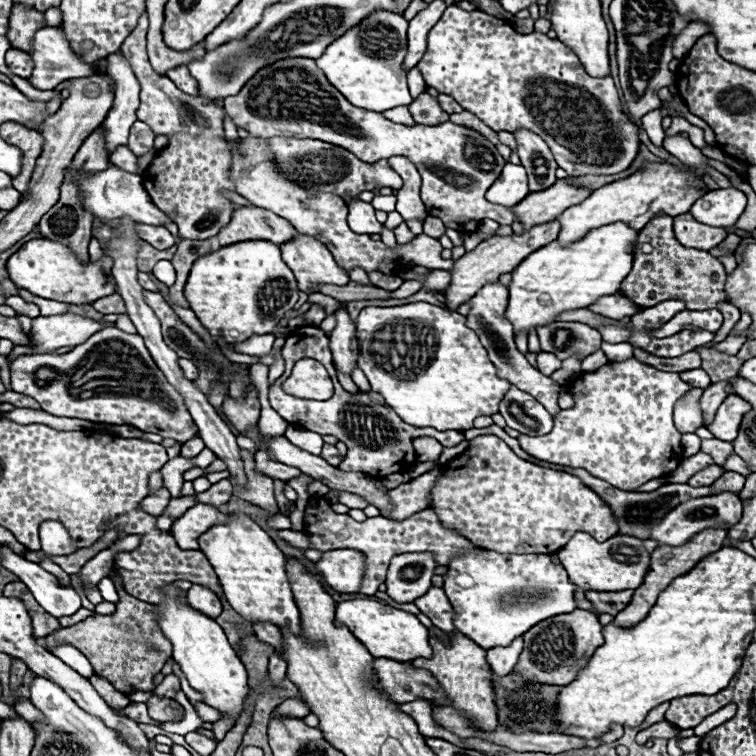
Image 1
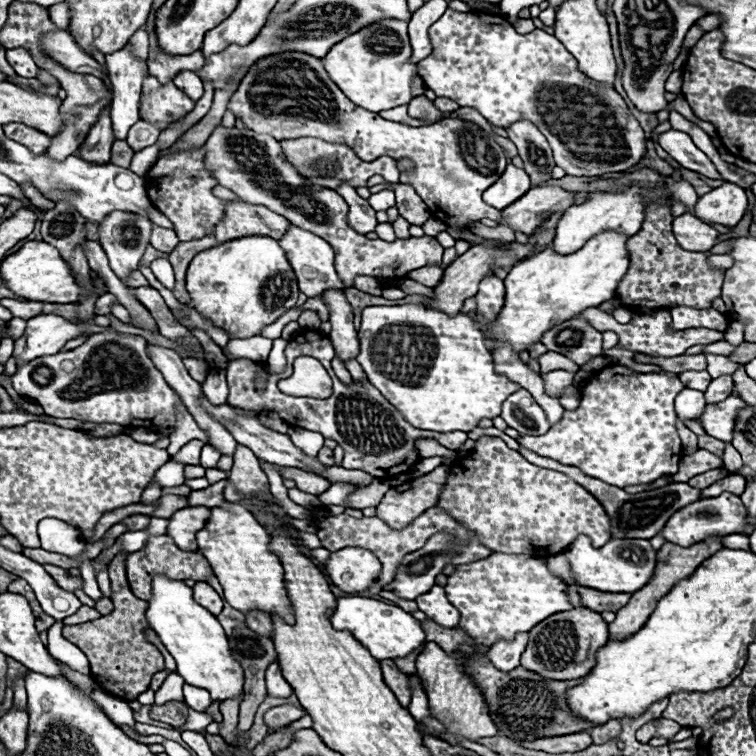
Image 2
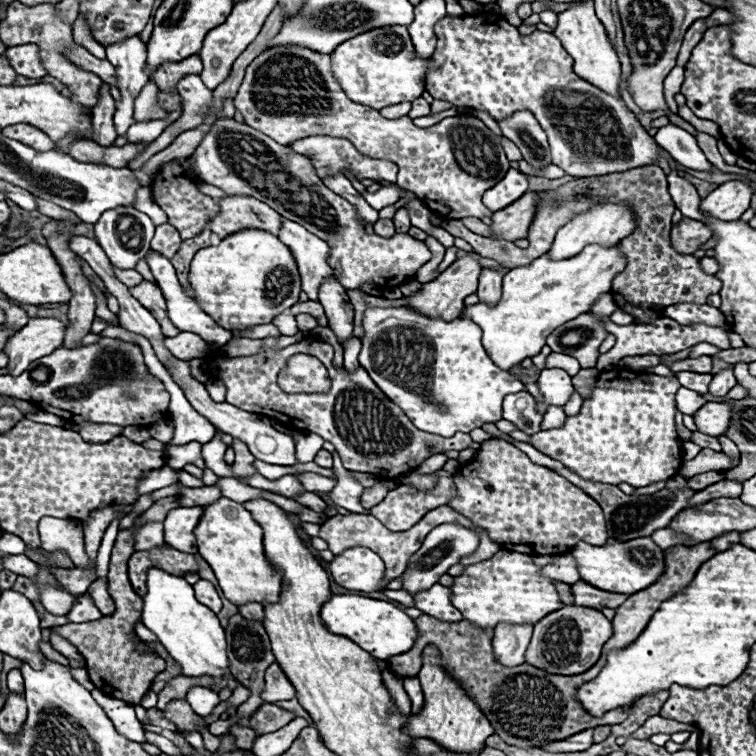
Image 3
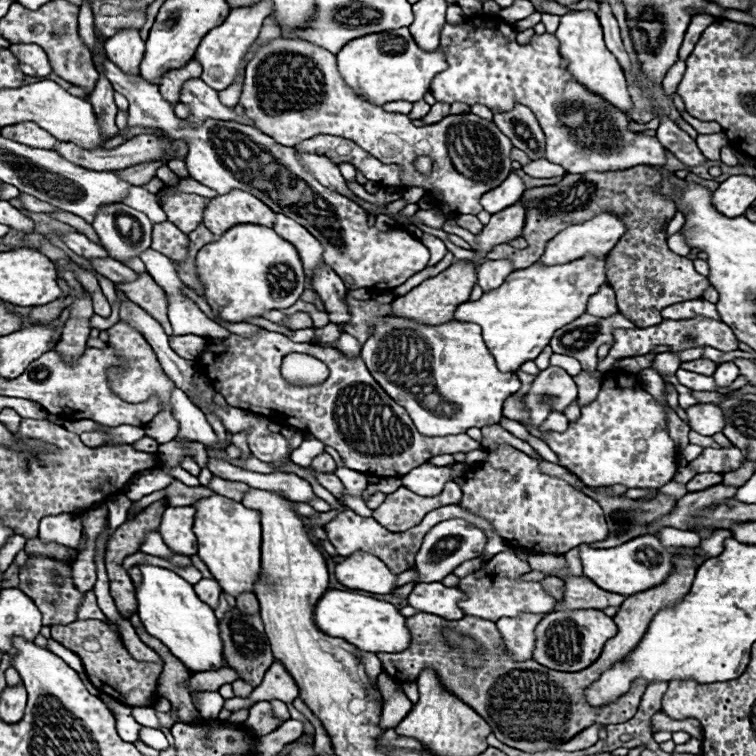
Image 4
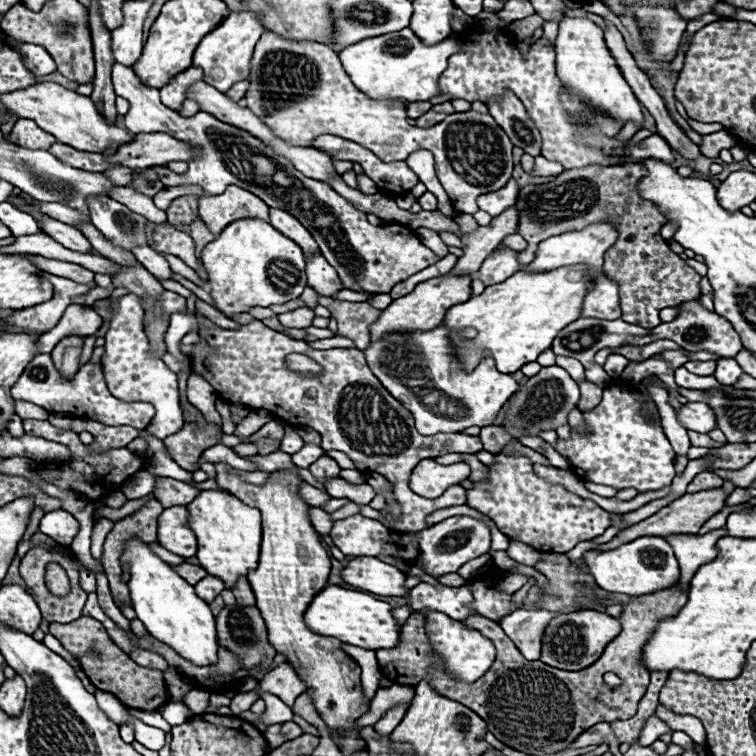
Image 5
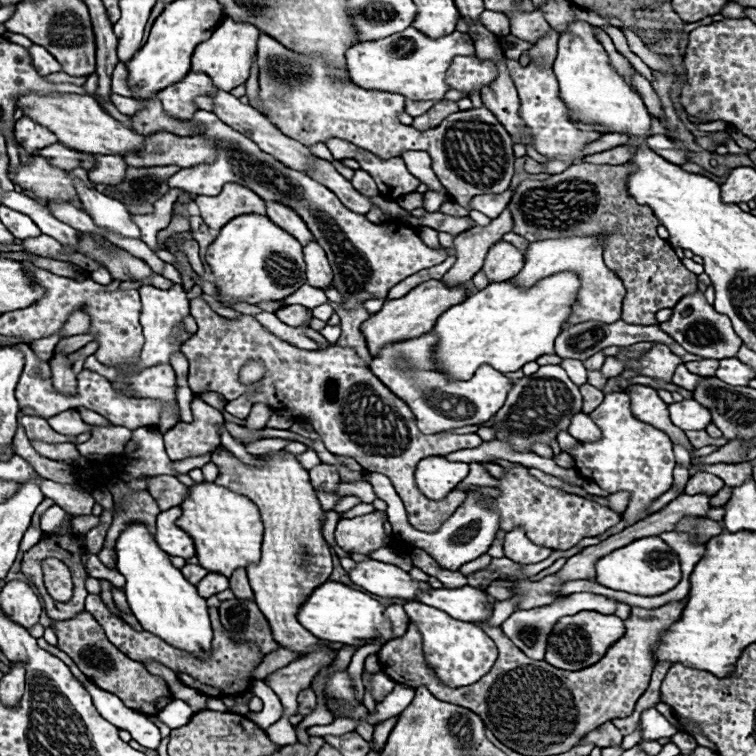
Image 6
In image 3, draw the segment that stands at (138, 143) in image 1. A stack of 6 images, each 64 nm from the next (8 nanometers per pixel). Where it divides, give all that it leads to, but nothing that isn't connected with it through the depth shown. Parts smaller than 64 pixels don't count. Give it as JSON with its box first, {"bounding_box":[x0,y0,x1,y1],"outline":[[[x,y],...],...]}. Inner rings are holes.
{"bounding_box":[128,109,182,142],"outline":[[[182,109],[169,113],[169,117],[166,120],[155,120],[150,122],[138,122],[138,124],[132,124],[128,128],[128,142],[152,142],[156,140],[162,130],[175,122],[182,114]]]}

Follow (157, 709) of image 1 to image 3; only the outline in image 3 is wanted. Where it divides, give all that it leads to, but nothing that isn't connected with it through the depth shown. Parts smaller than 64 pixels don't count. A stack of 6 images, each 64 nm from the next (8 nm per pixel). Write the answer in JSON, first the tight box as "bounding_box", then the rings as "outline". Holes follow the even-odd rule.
{"bounding_box":[164,698,200,732],"outline":[[[186,698],[172,700],[172,702],[166,706],[164,714],[166,714],[172,722],[176,722],[176,726],[178,726],[178,728],[198,732],[196,724],[200,724],[200,716],[190,708],[190,704],[188,704],[188,700],[186,700]]]}

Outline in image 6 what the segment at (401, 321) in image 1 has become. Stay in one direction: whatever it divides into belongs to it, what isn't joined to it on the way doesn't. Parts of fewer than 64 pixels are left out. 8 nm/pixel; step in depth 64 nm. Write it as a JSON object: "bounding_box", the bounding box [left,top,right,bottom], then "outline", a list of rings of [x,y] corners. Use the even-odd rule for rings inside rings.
{"bounding_box":[370,334,512,434],"outline":[[[424,334],[420,338],[412,338],[408,342],[398,342],[394,346],[384,346],[376,358],[370,362],[370,370],[380,378],[398,398],[402,398],[418,420],[418,428],[424,434],[436,434],[450,428],[474,426],[488,422],[498,408],[504,404],[506,394],[512,386],[504,374],[492,370],[492,366],[480,366],[470,380],[456,382],[452,378],[440,376],[434,360],[432,348],[436,344],[434,334]]]}

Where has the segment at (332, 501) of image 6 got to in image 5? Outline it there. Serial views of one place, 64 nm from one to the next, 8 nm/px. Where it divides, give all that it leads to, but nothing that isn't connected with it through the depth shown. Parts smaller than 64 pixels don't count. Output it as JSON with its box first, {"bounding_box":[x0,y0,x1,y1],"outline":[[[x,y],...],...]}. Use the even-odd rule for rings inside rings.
{"bounding_box":[300,482,331,507],"outline":[[[306,482],[300,485],[300,496],[305,502],[314,507],[323,506],[324,503],[331,499],[327,493],[320,491]]]}

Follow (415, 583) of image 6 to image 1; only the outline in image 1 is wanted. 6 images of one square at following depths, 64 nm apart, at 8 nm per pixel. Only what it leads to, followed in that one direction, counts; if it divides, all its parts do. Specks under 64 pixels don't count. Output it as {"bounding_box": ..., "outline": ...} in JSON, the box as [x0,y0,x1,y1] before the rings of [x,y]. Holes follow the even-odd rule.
{"bounding_box":[314,548,366,592],"outline":[[[340,548],[340,550],[328,550],[324,552],[322,560],[314,564],[314,570],[318,576],[324,578],[328,586],[332,586],[336,592],[358,592],[362,586],[362,578],[366,574],[366,556],[358,550]]]}

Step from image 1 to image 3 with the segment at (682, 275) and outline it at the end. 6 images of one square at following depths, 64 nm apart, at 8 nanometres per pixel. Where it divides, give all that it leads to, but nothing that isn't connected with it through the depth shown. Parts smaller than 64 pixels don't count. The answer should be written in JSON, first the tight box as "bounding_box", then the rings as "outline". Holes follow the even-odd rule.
{"bounding_box":[442,164,720,322],"outline":[[[654,164],[632,168],[626,172],[606,174],[606,176],[574,178],[556,190],[542,190],[538,194],[536,212],[534,212],[534,218],[532,218],[532,224],[526,236],[530,246],[524,250],[516,248],[512,242],[492,242],[490,238],[478,236],[470,232],[460,220],[444,220],[442,228],[456,238],[464,238],[474,248],[474,252],[478,252],[480,256],[492,258],[506,268],[518,268],[518,266],[528,266],[538,256],[546,254],[560,226],[564,226],[574,216],[592,210],[594,206],[602,202],[630,204],[636,214],[634,234],[622,238],[618,244],[620,254],[626,258],[624,270],[616,274],[612,280],[612,296],[620,310],[624,310],[626,314],[630,314],[632,318],[640,322],[652,322],[660,318],[666,306],[680,304],[680,302],[704,304],[710,294],[720,292],[720,280],[710,274],[704,274],[696,256],[690,256],[690,254],[684,256],[672,250],[670,228],[672,228],[672,214],[676,206],[668,194],[666,174],[662,172],[660,166],[654,166]]]}

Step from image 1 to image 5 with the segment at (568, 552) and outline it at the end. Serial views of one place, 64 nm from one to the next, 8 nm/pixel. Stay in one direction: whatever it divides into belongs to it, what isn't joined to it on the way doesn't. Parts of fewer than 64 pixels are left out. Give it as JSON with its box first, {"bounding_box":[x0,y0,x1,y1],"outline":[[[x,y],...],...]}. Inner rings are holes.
{"bounding_box":[584,536,680,596],"outline":[[[642,536],[632,540],[630,544],[624,544],[616,550],[608,550],[604,554],[586,552],[584,558],[588,562],[590,574],[596,578],[596,584],[608,592],[640,596],[672,588],[680,580],[678,560],[674,558],[674,552],[666,544],[666,540],[660,536]]]}

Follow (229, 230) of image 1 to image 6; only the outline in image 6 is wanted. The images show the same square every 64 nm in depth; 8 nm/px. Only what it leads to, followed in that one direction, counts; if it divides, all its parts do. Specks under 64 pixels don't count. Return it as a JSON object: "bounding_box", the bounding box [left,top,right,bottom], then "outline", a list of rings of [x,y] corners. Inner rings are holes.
{"bounding_box":[194,182,266,230],"outline":[[[236,182],[224,184],[218,196],[196,196],[194,202],[198,204],[204,222],[214,230],[220,230],[220,226],[236,218],[236,214],[266,214],[264,200],[254,190]]]}

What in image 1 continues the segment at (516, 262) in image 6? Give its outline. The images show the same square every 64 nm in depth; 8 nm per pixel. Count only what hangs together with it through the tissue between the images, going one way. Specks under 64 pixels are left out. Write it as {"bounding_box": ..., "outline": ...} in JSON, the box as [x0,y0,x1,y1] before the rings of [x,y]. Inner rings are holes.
{"bounding_box":[466,282,560,416],"outline":[[[488,282],[484,284],[476,296],[470,298],[470,312],[466,314],[468,318],[468,326],[472,330],[476,330],[476,334],[480,336],[482,346],[488,350],[488,356],[492,360],[492,364],[496,366],[496,372],[500,378],[512,382],[514,386],[518,386],[520,390],[532,394],[552,416],[556,416],[560,412],[558,406],[558,392],[560,386],[556,386],[548,376],[540,374],[536,368],[532,368],[528,364],[528,360],[524,358],[524,354],[518,352],[516,344],[514,344],[514,334],[512,334],[512,326],[508,326],[508,322],[504,322],[504,306],[508,306],[508,290],[506,286],[502,286],[500,282]]]}

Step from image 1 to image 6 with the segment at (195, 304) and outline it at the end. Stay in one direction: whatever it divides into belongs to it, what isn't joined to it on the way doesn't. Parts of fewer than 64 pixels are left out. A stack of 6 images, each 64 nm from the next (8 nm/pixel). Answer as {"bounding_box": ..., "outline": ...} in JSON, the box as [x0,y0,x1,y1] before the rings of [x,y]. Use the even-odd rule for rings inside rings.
{"bounding_box":[206,214,306,306],"outline":[[[242,214],[232,218],[232,222],[228,222],[218,238],[208,246],[206,262],[216,276],[216,286],[224,306],[232,300],[248,304],[258,304],[260,300],[282,300],[306,282],[302,244],[264,214]]]}

